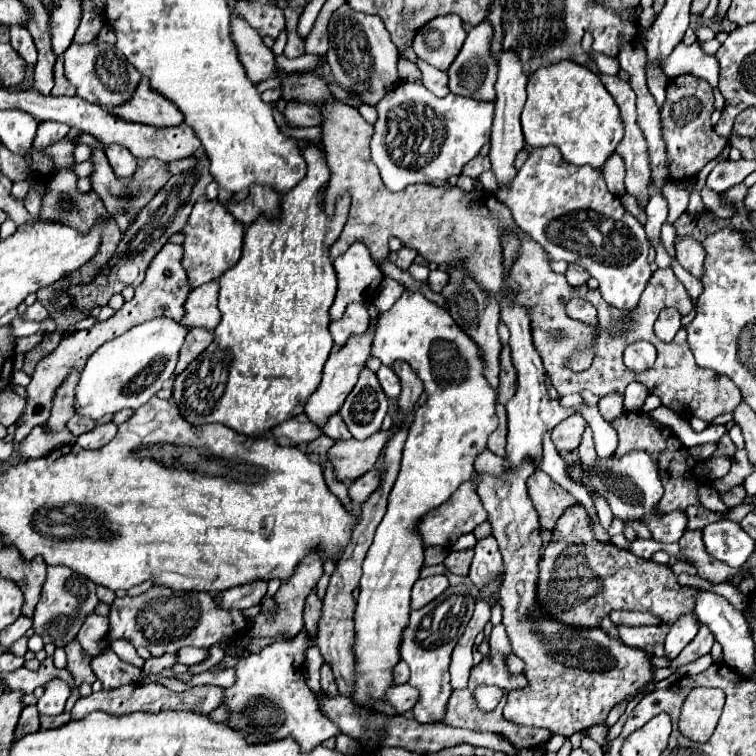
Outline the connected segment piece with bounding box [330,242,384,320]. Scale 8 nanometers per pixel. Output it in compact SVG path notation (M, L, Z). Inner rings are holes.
M354 242L344 254L340 254L334 260L334 268L338 274L338 292L330 310L330 318L338 320L348 304L368 304L384 276L362 242Z

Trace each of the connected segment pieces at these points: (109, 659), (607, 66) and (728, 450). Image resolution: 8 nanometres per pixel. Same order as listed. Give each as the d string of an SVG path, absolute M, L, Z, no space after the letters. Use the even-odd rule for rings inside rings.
M106 650L104 654L92 658L92 670L102 682L104 690L116 690L120 686L134 684L142 674L142 670L130 666L128 662L122 662L112 650Z
M594 54L593 58L602 74L615 75L620 69L617 58L608 57L602 54Z
M726 434L726 436L722 436L722 440L718 442L718 448L716 448L714 456L720 456L720 454L728 454L728 456L734 456L734 452L736 452L736 446L734 446L734 442L730 440L730 436Z

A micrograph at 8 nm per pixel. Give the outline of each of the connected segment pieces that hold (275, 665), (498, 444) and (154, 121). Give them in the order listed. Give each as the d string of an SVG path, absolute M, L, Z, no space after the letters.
M306 630L298 634L292 642L274 642L258 654L236 662L236 682L230 688L224 688L224 702L228 706L226 724L234 730L240 730L250 744L294 738L300 744L302 752L310 752L320 746L324 740L338 734L336 724L332 724L318 710L314 694L304 682L304 670L294 664L304 664L304 650L310 646Z
M496 400L496 416L500 418L498 428L488 436L488 450L492 450L496 456L506 458L507 443L507 413L504 406Z
M148 78L140 80L130 100L114 106L108 112L120 120L140 122L154 128L170 128L182 124L180 110L176 110L176 106L172 106L172 102L168 102L166 98L160 98L160 94L150 90Z

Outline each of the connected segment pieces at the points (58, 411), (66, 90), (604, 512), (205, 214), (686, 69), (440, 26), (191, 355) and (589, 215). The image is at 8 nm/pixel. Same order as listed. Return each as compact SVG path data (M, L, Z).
M72 370L68 374L68 378L58 386L54 398L52 398L52 414L48 418L48 428L52 430L62 430L66 426L66 422L72 418L72 390L76 388L76 382L78 382L78 372Z
M56 58L56 64L54 64L54 88L52 92L56 96L74 96L76 94L76 88L64 78L64 68L62 68L62 62L64 58Z
M592 494L592 500L594 500L594 504L596 504L596 510L598 510L598 516L600 516L602 526L608 530L610 524L612 524L612 512L610 512L610 506L608 506L606 500L600 498L600 496L594 496L594 494Z
M206 198L196 200L190 218L182 228L182 234L184 234L182 266L188 274L188 282L192 288L218 280L218 276L224 274L224 270L228 270L240 260L244 224L238 222L232 214L228 214L228 210L218 200L206 200Z
M680 42L676 46L676 50L664 60L662 70L670 80L680 74L694 74L698 78L708 80L712 86L716 86L718 72L720 72L716 58L704 54L704 50L700 48L698 42L694 42L690 46Z
M458 16L434 18L414 38L414 52L420 60L428 62L438 70L448 70L454 62L460 46L464 44L466 30Z
M190 330L188 338L184 340L184 346L180 348L174 376L178 376L180 372L184 372L188 368L188 364L192 360L196 360L204 352L204 348L208 346L208 342L212 342L212 332L208 332L208 330Z
M524 146L528 150L528 160L518 170L516 178L508 184L498 188L496 198L504 202L516 220L516 224L528 232L544 250L548 252L550 260L564 260L564 262L576 262L590 270L590 276L600 282L600 294L602 298L624 312L632 312L638 306L640 294L644 292L652 272L648 266L648 238L644 232L644 226L620 204L620 200L606 188L606 182L598 170L592 170L592 166L572 166L564 162L560 150L556 146L544 146L544 148L532 148Z

